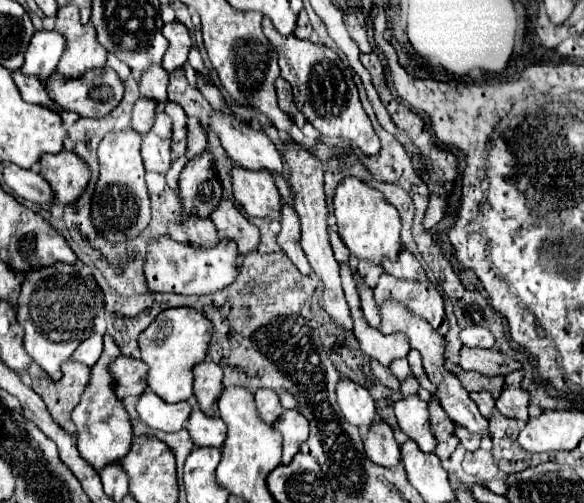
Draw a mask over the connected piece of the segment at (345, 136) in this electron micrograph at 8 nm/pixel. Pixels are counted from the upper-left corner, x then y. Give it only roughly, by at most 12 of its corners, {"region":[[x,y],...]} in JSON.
{"region":[[263,32],[295,104],[325,138],[379,152],[353,70],[331,48]]}

